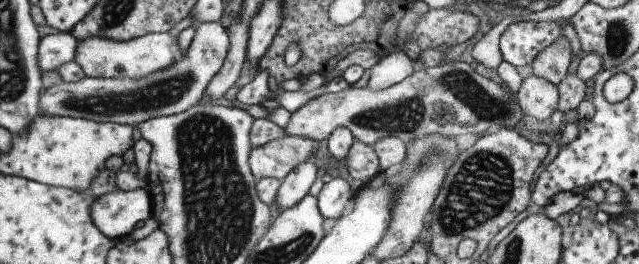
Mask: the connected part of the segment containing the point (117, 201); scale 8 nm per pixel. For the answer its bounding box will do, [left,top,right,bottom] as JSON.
[91,188,151,241]

